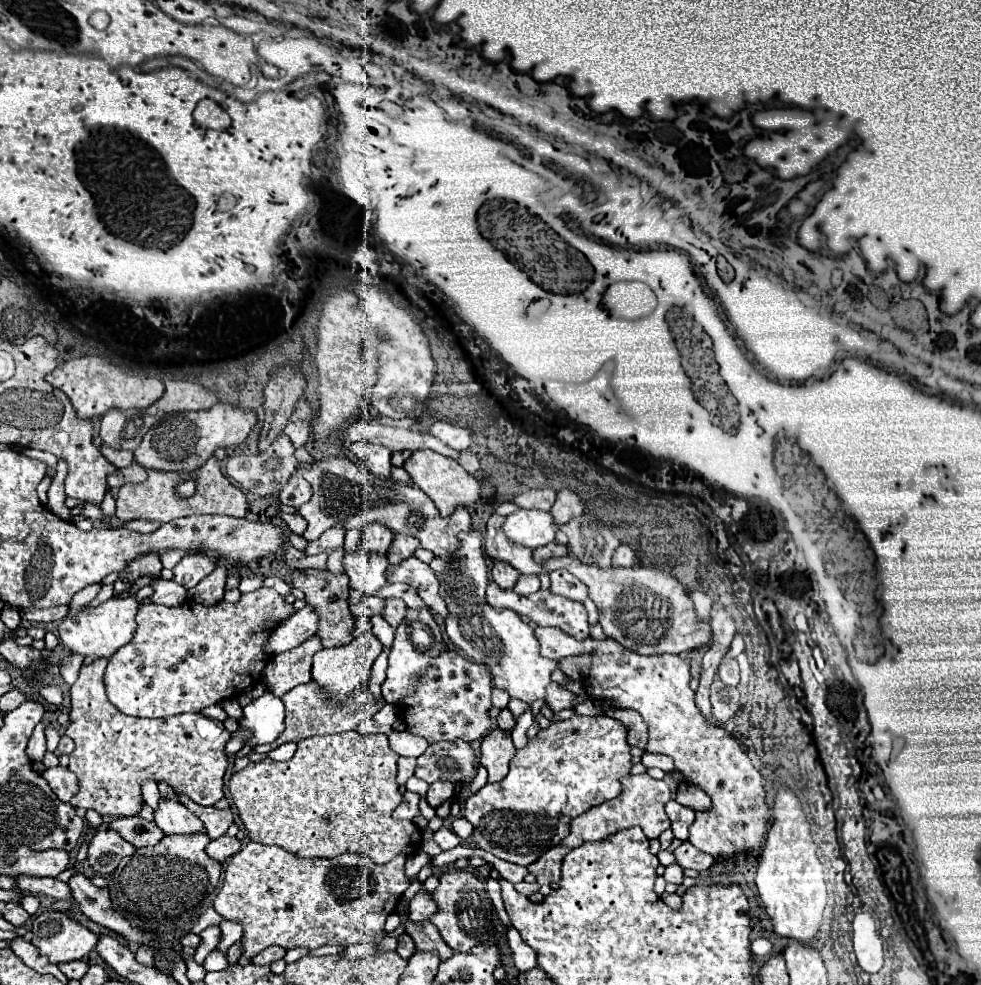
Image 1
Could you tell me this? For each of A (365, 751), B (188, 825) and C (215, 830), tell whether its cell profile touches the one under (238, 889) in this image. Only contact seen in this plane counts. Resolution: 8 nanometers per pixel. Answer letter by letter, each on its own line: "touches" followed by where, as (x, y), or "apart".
A: touches (327, 857)
B: apart
C: apart

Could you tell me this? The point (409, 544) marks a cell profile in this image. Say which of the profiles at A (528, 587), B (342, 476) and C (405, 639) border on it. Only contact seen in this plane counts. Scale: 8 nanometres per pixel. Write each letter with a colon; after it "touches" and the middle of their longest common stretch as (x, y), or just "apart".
A: apart
B: touches (410, 535)
C: apart

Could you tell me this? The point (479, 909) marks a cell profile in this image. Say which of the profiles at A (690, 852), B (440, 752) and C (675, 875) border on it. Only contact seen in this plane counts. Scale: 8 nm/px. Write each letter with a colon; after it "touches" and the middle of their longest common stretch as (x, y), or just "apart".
A: apart
B: apart
C: apart

